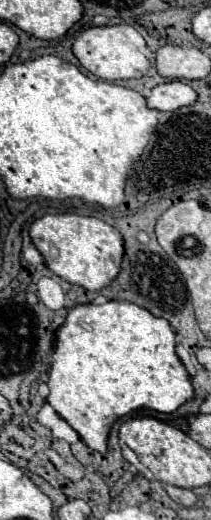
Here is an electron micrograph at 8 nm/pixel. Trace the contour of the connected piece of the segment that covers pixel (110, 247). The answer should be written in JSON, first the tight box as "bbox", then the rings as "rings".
{"bbox":[29,215,123,291],"rings":[[[45,215],[37,219],[29,229],[31,241],[43,255],[45,265],[61,279],[79,285],[87,291],[105,289],[119,273],[123,259],[123,239],[121,233],[95,217],[83,215]]]}

